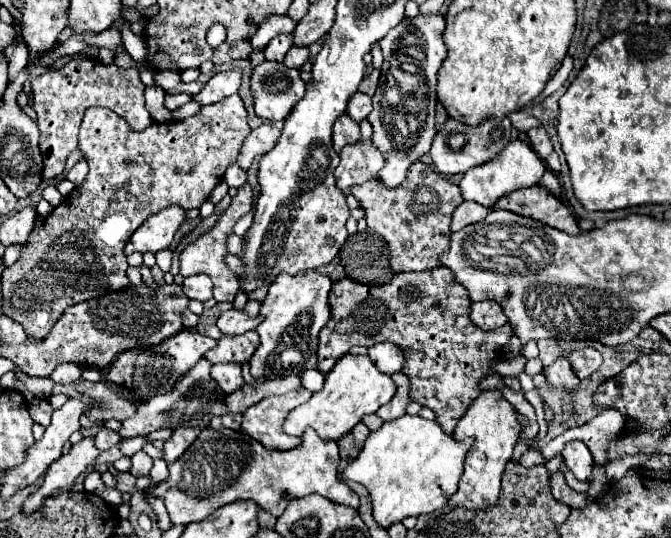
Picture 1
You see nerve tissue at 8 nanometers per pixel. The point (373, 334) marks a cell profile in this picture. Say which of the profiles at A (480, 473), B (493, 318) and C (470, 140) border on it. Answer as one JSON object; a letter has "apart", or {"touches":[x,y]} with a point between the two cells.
{"A":{"touches":[464,412]},"B":{"touches":[481,327]},"C":"apart"}

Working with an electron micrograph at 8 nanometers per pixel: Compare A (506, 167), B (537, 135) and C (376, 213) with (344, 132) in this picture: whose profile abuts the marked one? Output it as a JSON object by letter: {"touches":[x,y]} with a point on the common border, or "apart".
{"A":"apart","B":"apart","C":"apart"}

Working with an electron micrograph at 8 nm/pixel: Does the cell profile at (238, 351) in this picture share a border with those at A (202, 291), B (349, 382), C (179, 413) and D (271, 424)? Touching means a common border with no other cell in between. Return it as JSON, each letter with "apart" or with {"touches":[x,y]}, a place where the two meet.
{"A":"apart","B":"apart","C":{"touches":[209,360]},"D":"apart"}

